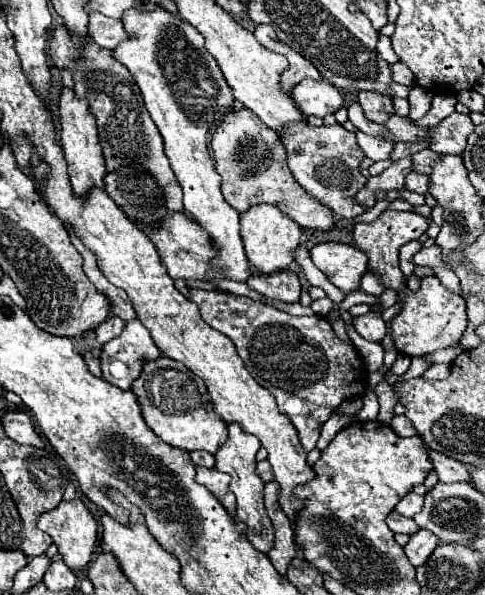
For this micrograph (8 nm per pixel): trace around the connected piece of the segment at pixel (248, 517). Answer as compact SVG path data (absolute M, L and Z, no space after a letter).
M229 424L229 438L227 442L217 450L215 454L215 468L219 472L227 472L231 476L231 484L229 490L235 494L237 498L237 522L243 522L245 528L245 538L263 554L269 554L269 550L273 548L273 526L269 516L265 514L265 506L263 506L263 480L255 474L255 454L259 450L259 440L253 434L247 434L241 430L241 426L237 424Z

